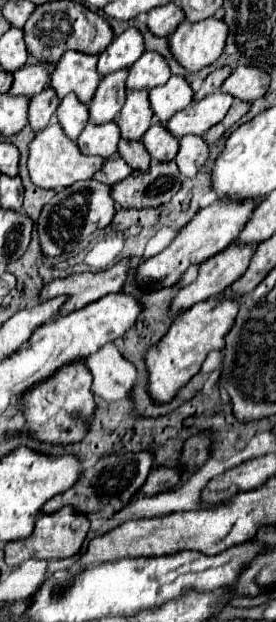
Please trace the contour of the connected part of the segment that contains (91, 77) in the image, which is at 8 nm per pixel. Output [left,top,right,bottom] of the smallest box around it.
[50,50,102,104]

